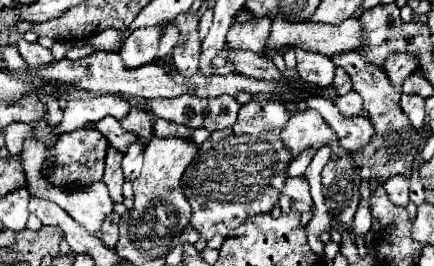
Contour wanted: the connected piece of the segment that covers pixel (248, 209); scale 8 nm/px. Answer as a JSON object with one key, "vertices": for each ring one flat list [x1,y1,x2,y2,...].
{"vertices":[[252,100,238,110,238,120,230,128,214,130,210,138,206,138,196,152,196,158,186,168,182,176,182,192,192,206,190,226,200,232,204,240,210,240,214,234,224,238,234,236,236,228,242,226,248,218,258,214,268,214,280,198,280,192,286,182,286,170,292,162,292,152,284,146,280,132,290,118,290,110,282,100]]}

